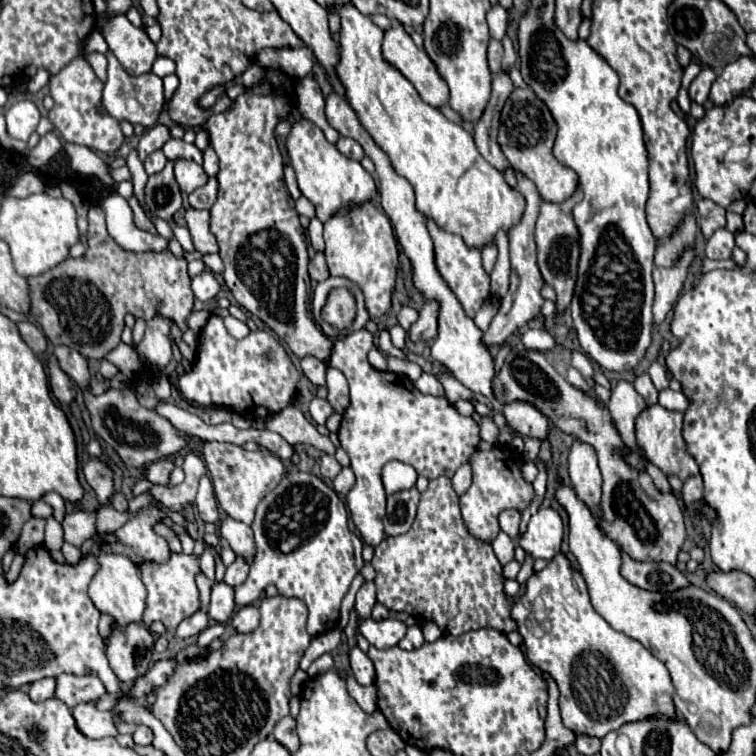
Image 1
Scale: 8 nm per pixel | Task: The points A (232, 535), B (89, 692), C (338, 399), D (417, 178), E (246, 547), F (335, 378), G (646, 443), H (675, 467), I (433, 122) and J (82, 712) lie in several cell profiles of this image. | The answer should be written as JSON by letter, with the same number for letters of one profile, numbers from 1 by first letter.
{"A":1,"B":2,"C":3,"D":4,"E":1,"F":3,"G":5,"H":5,"I":4,"J":6}

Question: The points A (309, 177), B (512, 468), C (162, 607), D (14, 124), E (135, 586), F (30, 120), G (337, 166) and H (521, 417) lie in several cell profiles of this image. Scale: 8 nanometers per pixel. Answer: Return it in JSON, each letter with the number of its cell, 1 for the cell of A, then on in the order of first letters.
{"A":1,"B":2,"C":3,"D":4,"E":5,"F":4,"G":1,"H":6}

